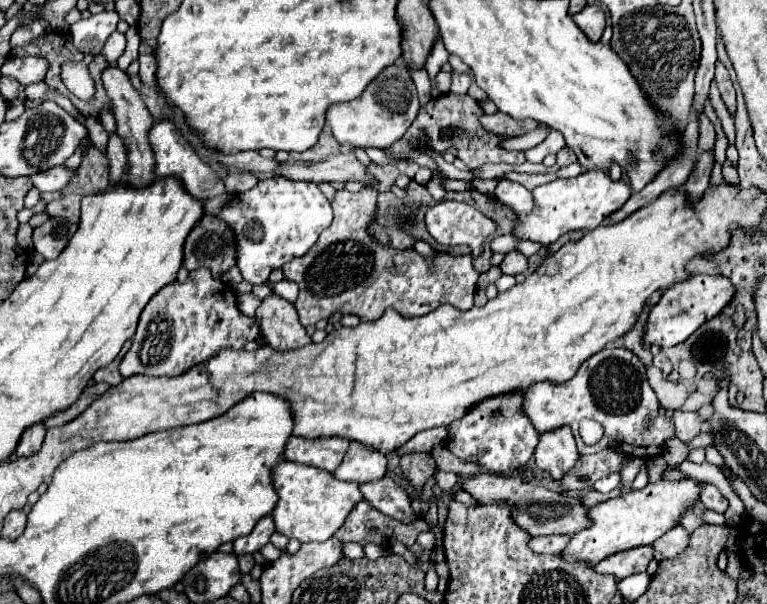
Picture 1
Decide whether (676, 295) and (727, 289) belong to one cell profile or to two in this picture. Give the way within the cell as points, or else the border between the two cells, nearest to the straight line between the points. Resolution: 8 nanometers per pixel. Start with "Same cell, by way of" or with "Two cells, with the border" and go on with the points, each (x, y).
Same cell, by way of (677, 291), (695, 290)

